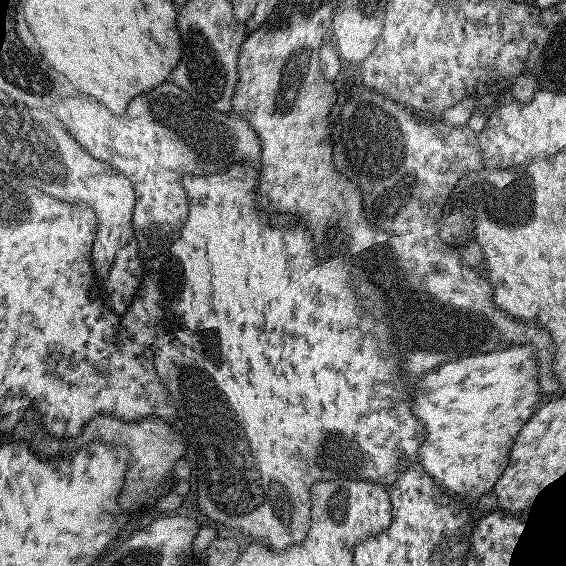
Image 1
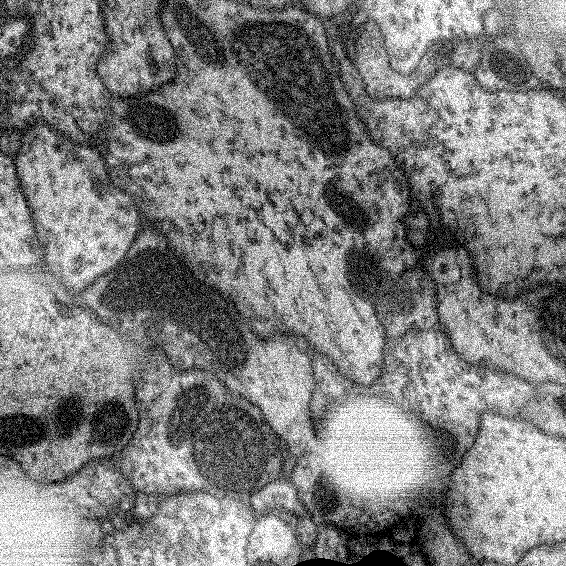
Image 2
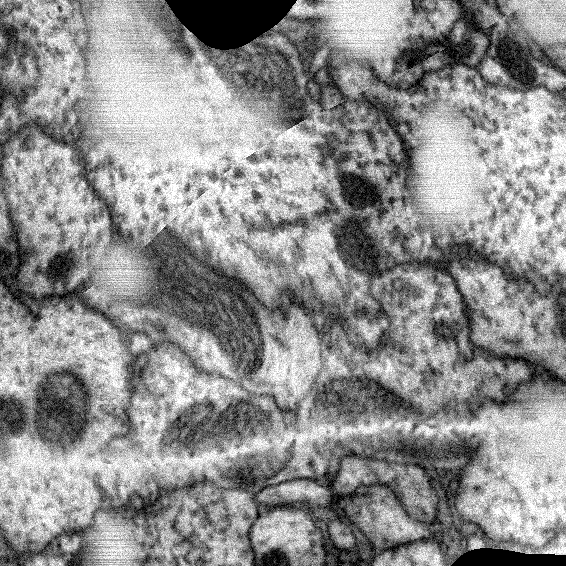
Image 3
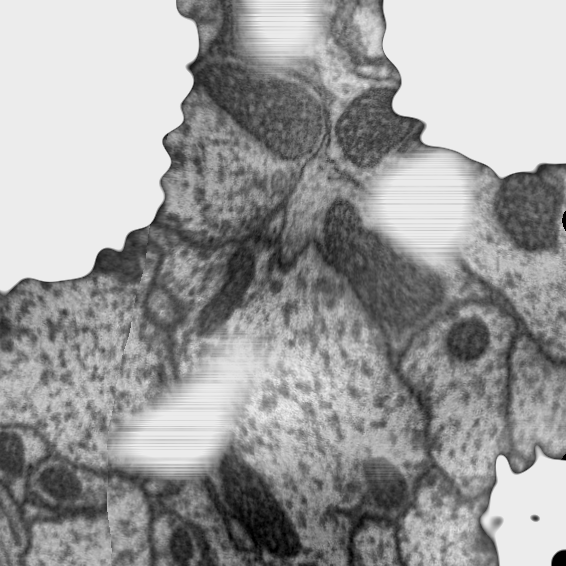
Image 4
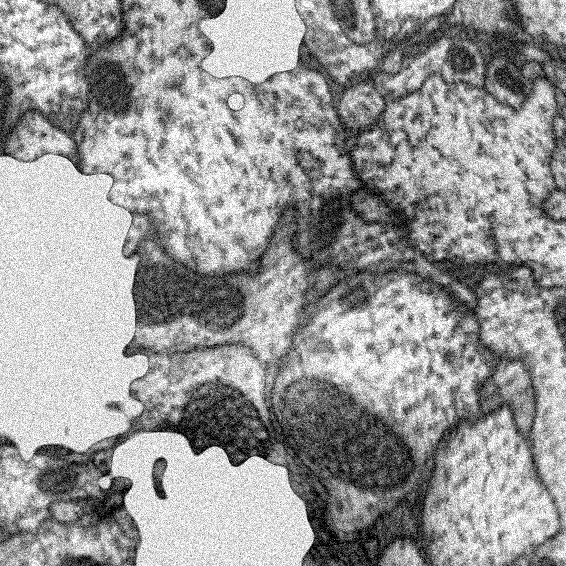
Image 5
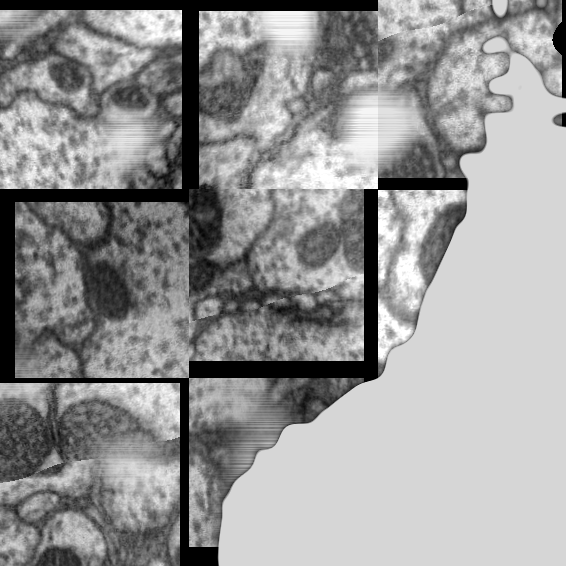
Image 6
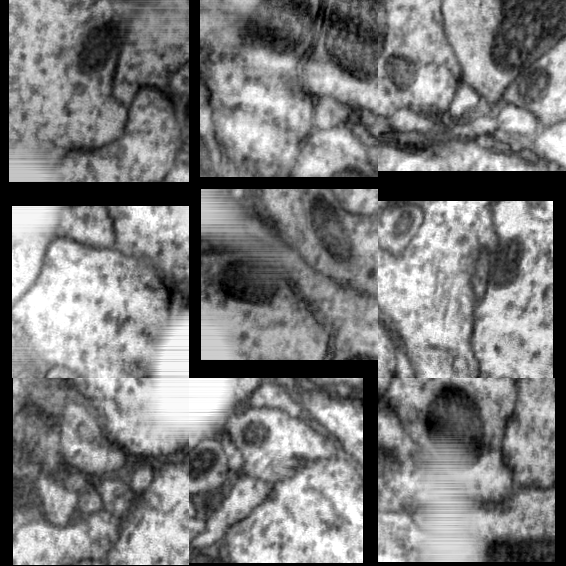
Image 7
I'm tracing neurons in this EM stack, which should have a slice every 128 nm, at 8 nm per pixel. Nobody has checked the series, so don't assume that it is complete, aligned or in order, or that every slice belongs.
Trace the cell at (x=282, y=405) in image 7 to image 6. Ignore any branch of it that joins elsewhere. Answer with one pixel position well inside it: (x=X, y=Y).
(x=113, y=63)

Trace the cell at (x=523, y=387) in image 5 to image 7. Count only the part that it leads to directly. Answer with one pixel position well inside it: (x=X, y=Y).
(x=89, y=223)

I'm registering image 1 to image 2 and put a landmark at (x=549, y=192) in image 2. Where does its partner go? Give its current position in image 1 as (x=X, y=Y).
(x=5, y=265)

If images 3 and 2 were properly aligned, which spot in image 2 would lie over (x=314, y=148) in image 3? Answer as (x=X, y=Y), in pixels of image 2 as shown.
(x=305, y=168)

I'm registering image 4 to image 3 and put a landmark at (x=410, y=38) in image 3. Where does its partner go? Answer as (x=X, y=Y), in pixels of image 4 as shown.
(x=74, y=514)

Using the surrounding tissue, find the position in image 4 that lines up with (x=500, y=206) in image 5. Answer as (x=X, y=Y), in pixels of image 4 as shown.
(x=71, y=333)

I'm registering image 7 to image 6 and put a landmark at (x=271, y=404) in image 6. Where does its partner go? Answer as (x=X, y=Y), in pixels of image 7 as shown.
(x=80, y=428)

